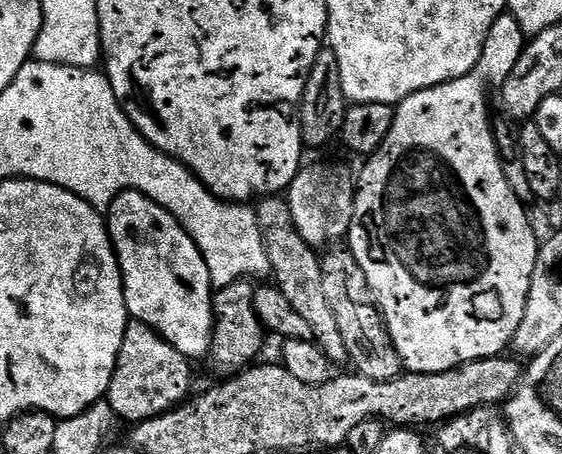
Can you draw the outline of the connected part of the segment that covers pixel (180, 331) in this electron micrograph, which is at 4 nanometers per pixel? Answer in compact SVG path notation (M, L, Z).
M127 190L124 194L116 196L111 201L105 221L123 273L123 291L128 315L134 321L150 326L188 360L206 359L211 352L211 331L216 317L209 268L195 241L187 235L175 215L161 208L151 198L145 197L139 190Z

